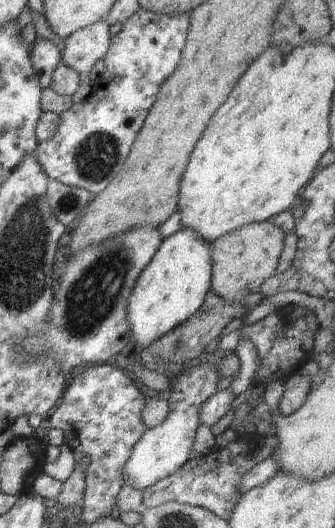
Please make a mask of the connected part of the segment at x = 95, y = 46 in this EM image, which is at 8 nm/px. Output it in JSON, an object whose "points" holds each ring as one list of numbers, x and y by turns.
{"points":[[105,20,77,30,66,37,61,47,61,63,86,80,92,66,104,58,111,45,110,26]]}

